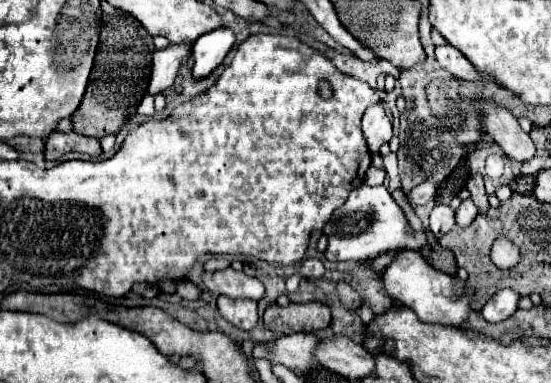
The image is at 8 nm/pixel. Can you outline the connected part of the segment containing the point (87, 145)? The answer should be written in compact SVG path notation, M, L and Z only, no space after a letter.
M53 131L45 141L45 153L43 155L45 155L47 161L55 161L69 151L79 151L79 153L87 153L91 157L99 157L101 155L101 145L99 145L97 139L83 137L75 131L71 131L71 133Z

